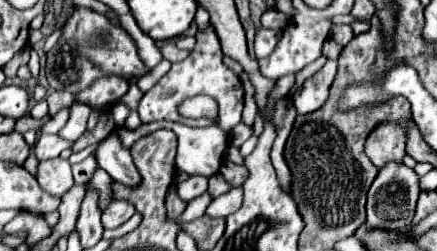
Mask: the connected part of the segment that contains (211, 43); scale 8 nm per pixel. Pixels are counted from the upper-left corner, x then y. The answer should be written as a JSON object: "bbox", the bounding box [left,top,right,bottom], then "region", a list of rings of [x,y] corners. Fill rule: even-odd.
{"bbox":[139,23,243,131],"region":[[[209,23],[205,29],[197,31],[197,45],[191,51],[191,55],[179,63],[173,63],[169,73],[165,77],[161,77],[139,101],[139,117],[143,123],[149,121],[159,121],[159,119],[169,119],[169,121],[177,121],[177,123],[185,123],[189,127],[209,127],[209,125],[219,125],[223,131],[231,131],[239,121],[241,121],[241,113],[243,113],[243,83],[239,81],[239,77],[227,69],[221,59],[223,59],[223,51],[219,45],[219,39],[215,37],[215,29]],[[195,95],[209,95],[217,101],[219,105],[219,115],[217,119],[189,119],[183,117],[179,113],[179,105]]]}

